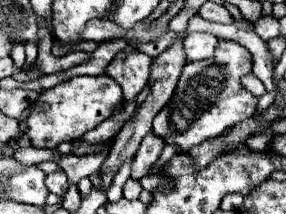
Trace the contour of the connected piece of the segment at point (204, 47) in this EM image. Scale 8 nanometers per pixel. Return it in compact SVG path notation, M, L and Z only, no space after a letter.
M188 33L184 39L184 51L188 61L212 57L216 45L218 45L218 39L208 33Z

